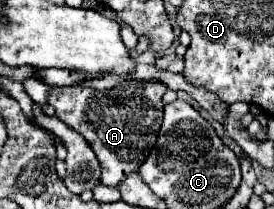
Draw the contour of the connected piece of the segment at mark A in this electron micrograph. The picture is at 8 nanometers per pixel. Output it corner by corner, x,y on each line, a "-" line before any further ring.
150,80
142,90
118,90
116,86
112,90
104,90
106,94
82,86
52,86
48,104
56,108
56,116
64,124
74,128
88,140
102,166
100,182
114,188
128,174
136,172
138,166
142,166
142,162
146,160
146,154
150,154
150,150
154,148
162,124
162,96
166,90
168,88
158,80

